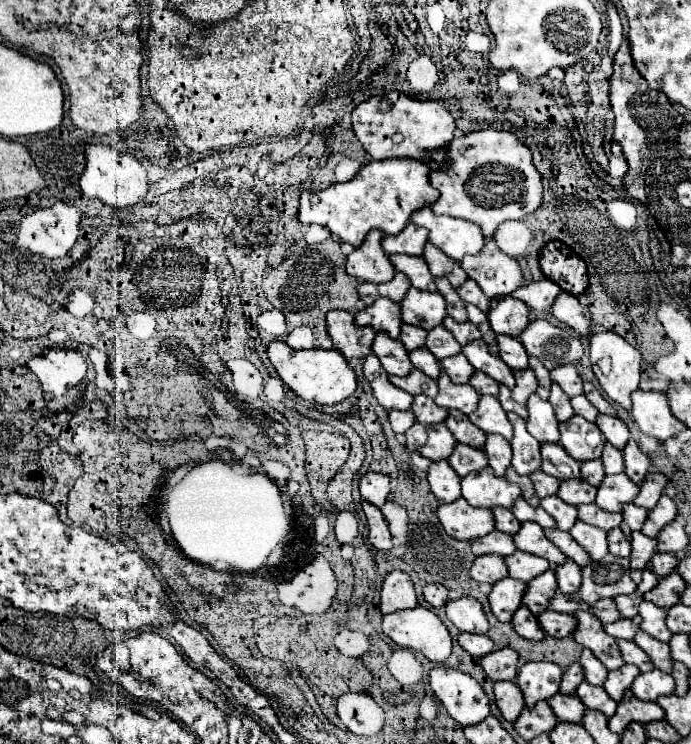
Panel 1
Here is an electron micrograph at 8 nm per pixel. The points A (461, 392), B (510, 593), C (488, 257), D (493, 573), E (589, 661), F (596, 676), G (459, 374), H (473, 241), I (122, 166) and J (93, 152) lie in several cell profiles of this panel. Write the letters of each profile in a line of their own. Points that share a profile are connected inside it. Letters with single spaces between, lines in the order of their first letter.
A
B
C
D
E F
G
H
I J

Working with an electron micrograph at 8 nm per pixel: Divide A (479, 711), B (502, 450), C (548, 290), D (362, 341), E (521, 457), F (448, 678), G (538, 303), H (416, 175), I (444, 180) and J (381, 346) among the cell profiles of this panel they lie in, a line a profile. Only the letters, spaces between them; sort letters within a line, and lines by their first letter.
A F
B
C G
D
E
H
I
J

